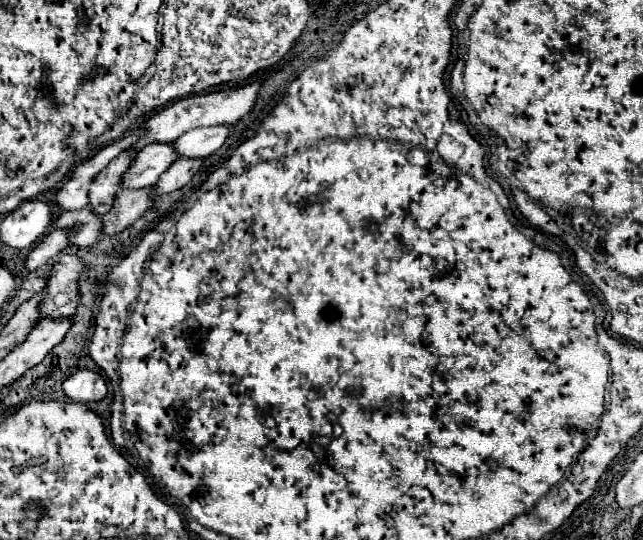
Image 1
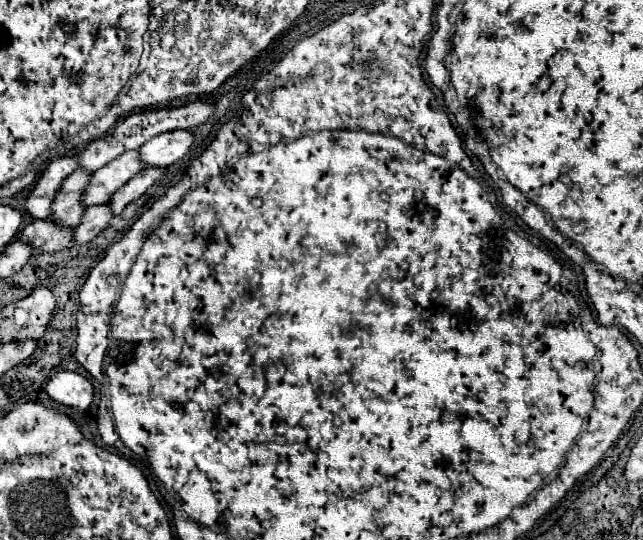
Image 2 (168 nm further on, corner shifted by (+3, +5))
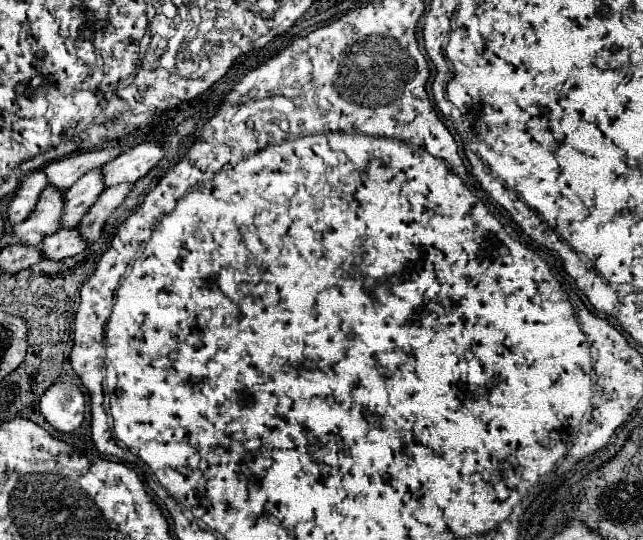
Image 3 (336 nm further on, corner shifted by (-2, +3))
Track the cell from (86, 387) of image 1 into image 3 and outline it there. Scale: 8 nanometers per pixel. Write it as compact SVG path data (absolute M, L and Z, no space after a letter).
M71 383L51 385L39 401L43 417L59 431L73 431L85 417L85 393Z

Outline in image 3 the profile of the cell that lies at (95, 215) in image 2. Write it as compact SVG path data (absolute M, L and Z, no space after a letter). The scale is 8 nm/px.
M59 229L57 233L45 237L45 241L41 243L41 251L47 259L65 259L65 257L73 257L79 255L81 251L85 251L87 241L81 237L79 229Z

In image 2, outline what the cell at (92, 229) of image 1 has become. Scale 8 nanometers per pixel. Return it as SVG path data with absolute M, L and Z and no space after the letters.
M48 219L32 221L20 231L18 239L28 243L36 253L56 253L72 245L72 229L56 227Z

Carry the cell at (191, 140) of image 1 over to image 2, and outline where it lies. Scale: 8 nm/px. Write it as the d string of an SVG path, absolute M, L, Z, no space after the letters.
M170 131L162 133L148 143L144 143L138 151L140 163L146 167L168 167L170 163L182 159L192 145L192 133L188 131Z

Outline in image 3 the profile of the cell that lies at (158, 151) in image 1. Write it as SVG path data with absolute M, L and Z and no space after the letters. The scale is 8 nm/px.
M101 169L85 173L73 187L69 187L65 191L63 227L77 227L81 223L81 217L101 195L101 189L105 189L105 181L101 181Z

